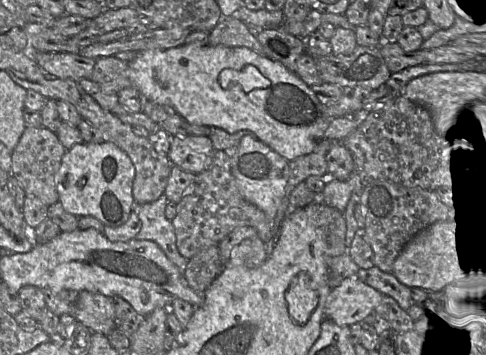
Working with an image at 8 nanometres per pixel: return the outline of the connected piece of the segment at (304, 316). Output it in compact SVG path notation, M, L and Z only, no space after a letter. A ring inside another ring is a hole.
M300 272L286 291L288 313L297 324L307 322L317 306L317 292L312 289L308 274Z

